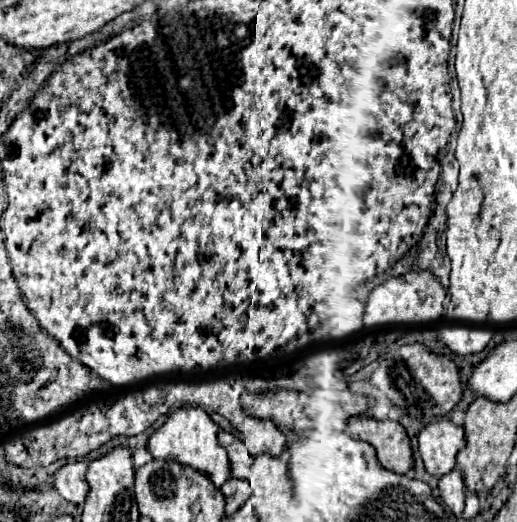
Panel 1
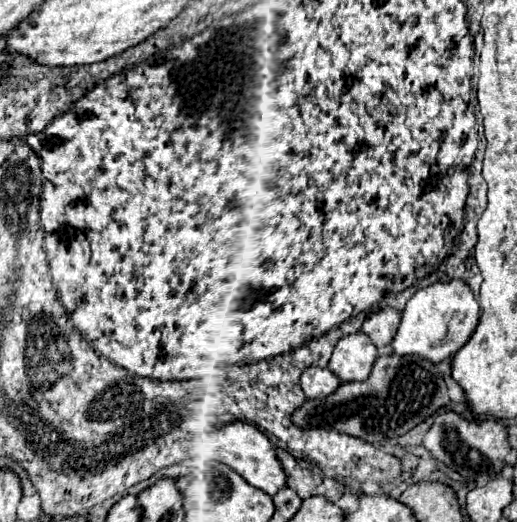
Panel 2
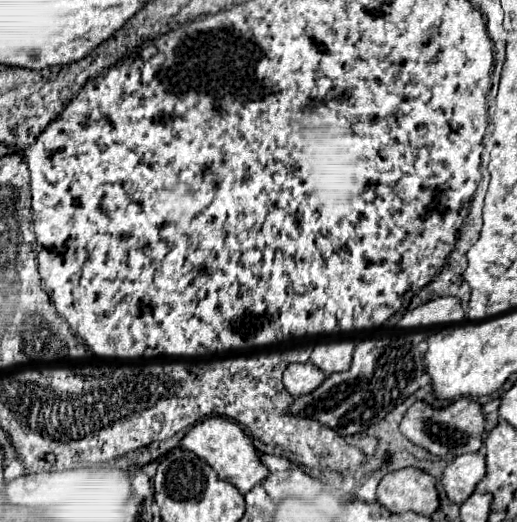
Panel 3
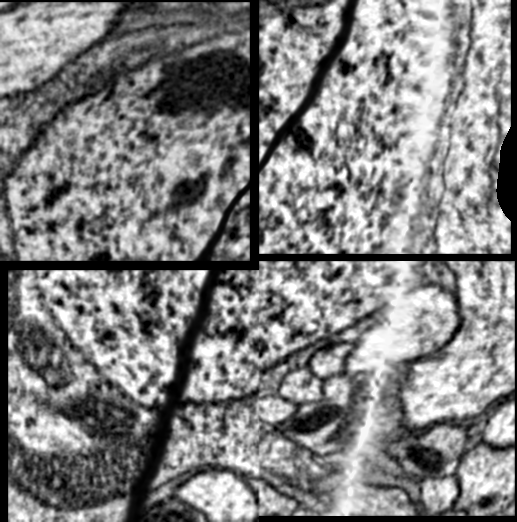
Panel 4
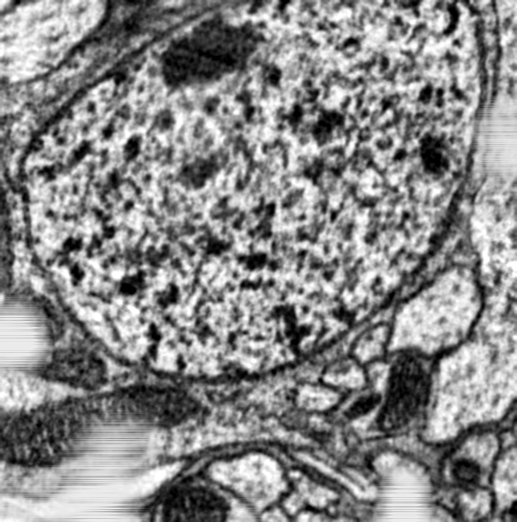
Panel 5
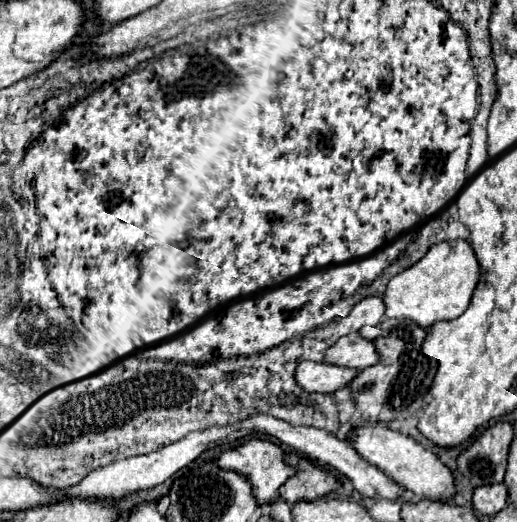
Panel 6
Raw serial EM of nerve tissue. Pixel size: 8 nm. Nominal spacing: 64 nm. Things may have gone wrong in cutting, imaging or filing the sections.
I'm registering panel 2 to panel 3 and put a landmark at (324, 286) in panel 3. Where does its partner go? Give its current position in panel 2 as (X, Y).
(341, 255)

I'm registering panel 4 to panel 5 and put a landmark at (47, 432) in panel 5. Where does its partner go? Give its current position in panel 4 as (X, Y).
(70, 478)

